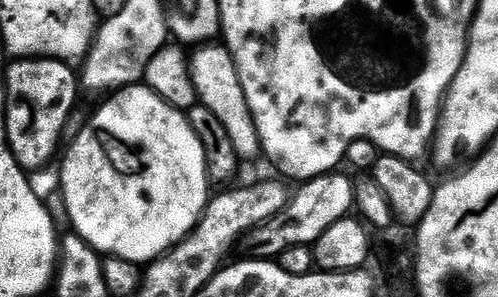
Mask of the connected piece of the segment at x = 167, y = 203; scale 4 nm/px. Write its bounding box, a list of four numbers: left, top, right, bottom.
[62,86,212,262]

